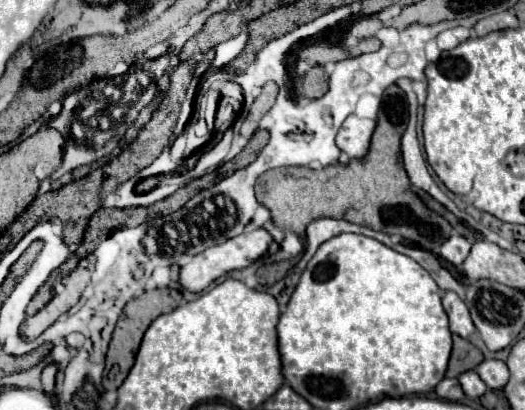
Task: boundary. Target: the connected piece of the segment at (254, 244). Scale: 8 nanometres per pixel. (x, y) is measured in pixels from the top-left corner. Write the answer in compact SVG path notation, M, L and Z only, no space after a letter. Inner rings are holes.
M257 228L257 230L253 230L253 232L243 232L243 234L235 236L235 238L229 238L229 240L225 240L223 244L211 246L211 248L207 248L205 252L193 256L193 260L191 260L187 266L181 268L181 278L179 278L179 282L181 282L181 286L187 288L189 292L201 292L201 290L205 290L213 280L217 280L219 276L223 276L223 274L227 274L227 272L231 272L231 270L237 270L237 268L247 268L247 266L251 266L257 258L261 258L261 256L267 252L267 248L269 248L271 242L273 242L271 234L269 234L267 230L263 230L263 228Z

